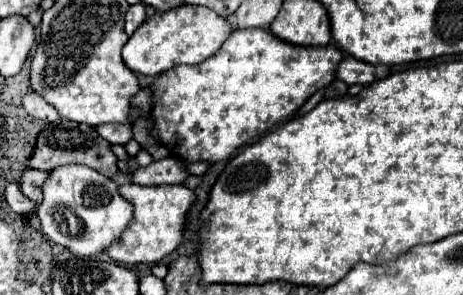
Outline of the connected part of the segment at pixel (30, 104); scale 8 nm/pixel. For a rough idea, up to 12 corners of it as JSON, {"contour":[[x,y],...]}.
{"contour":[[29,91],[23,109],[33,119],[59,121],[59,113],[41,95]]}

